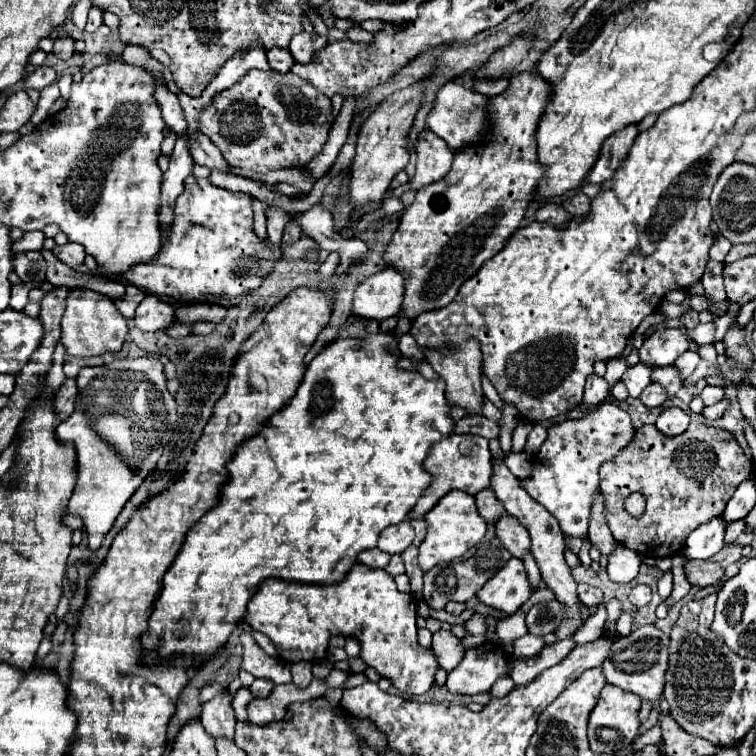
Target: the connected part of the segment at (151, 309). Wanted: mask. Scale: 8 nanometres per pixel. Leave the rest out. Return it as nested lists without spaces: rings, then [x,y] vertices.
[[[146,294],[146,298],[136,308],[134,324],[142,332],[158,332],[168,328],[172,316],[174,316],[174,308],[170,304],[162,302],[158,296]]]

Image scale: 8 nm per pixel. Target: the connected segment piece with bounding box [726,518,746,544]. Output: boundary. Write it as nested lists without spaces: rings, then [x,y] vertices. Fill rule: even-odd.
[[[744,518],[742,520],[736,520],[736,522],[732,522],[730,524],[730,528],[726,528],[726,544],[730,544],[730,542],[734,542],[742,532],[744,532]]]

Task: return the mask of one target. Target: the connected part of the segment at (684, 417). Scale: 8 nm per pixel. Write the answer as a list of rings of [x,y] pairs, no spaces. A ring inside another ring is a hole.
[[[664,408],[656,420],[656,428],[666,436],[682,434],[690,424],[690,414],[682,408]]]

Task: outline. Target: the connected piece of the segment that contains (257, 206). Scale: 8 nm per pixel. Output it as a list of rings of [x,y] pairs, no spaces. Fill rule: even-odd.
[[[255,197],[251,198],[254,212],[254,231],[259,240],[261,242],[265,242],[267,240],[265,212],[268,208],[268,205]]]

